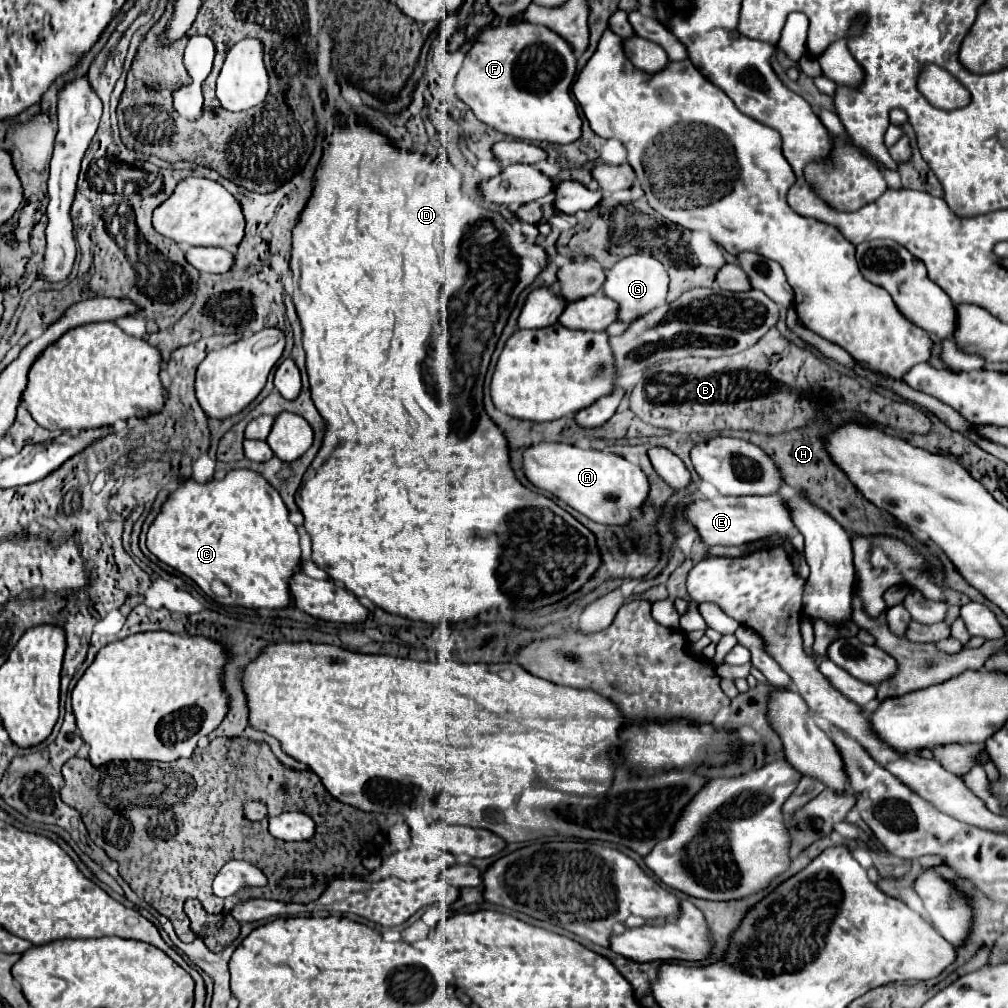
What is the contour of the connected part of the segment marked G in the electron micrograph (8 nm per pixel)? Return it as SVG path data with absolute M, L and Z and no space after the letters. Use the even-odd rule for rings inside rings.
M631 254L623 260L619 260L609 272L607 272L607 280L603 284L603 290L609 298L619 302L619 320L633 320L639 314L645 314L661 304L665 304L665 296L669 290L669 274L667 268L653 258L651 254Z

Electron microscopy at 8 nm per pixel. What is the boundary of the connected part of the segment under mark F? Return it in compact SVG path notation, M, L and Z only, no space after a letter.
M511 22L481 32L457 76L457 96L487 126L517 140L569 144L581 136L581 118L571 96L577 58L569 44L545 26Z

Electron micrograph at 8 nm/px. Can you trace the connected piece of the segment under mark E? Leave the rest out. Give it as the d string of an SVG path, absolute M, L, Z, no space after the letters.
M779 492L771 496L719 496L713 500L697 500L687 508L687 520L699 530L707 546L743 546L771 536L793 538L797 534L787 498Z

